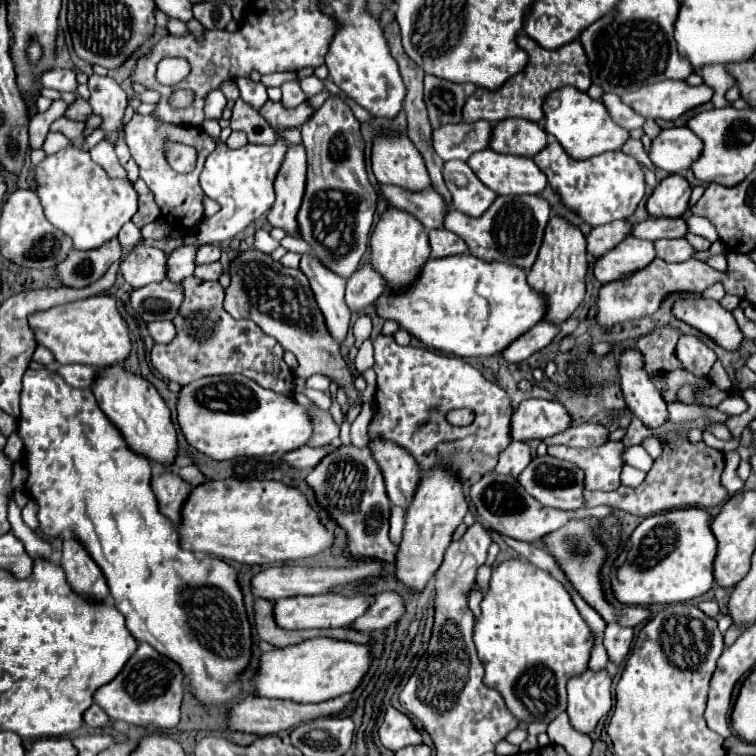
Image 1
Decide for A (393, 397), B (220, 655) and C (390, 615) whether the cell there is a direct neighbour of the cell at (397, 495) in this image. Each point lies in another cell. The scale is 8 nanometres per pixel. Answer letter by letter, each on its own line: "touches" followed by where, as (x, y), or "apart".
A: touches (403, 449)
B: apart
C: apart

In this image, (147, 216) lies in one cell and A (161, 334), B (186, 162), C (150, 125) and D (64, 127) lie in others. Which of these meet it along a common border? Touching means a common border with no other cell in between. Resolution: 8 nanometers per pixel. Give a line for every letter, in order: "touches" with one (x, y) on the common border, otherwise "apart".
A: apart
B: apart
C: touches (152, 194)
D: apart

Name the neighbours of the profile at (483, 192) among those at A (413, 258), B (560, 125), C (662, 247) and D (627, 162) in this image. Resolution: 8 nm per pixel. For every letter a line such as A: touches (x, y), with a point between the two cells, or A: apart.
A: apart
B: apart
C: apart
D: apart

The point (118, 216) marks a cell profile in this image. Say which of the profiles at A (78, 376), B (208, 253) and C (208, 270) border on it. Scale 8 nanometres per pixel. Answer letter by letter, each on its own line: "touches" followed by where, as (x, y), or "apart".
A: apart
B: apart
C: apart

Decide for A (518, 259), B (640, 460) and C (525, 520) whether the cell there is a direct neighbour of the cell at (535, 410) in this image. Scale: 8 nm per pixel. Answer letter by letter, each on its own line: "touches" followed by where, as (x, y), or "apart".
A: apart
B: apart
C: apart

